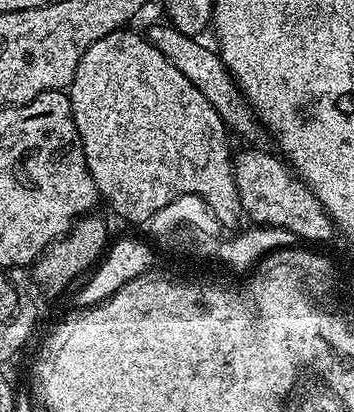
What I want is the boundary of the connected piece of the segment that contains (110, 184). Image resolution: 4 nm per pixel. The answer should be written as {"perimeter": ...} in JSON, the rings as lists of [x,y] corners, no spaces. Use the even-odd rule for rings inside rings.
{"perimeter":[[[129,31],[112,32],[107,34],[107,38],[99,38],[99,42],[95,42],[95,46],[91,46],[91,50],[87,50],[87,54],[83,54],[83,58],[79,58],[75,78],[69,83],[67,89],[71,110],[73,111],[73,121],[81,135],[85,161],[100,199],[104,203],[106,200],[113,207],[115,215],[130,220],[135,226],[141,226],[145,220],[151,219],[161,207],[175,202],[181,195],[197,195],[214,212],[214,216],[221,224],[222,229],[236,229],[238,227],[236,224],[243,220],[243,209],[239,198],[239,190],[235,186],[235,178],[233,177],[233,156],[231,151],[229,152],[230,133],[227,131],[224,122],[219,118],[219,114],[211,106],[211,102],[207,102],[207,98],[203,98],[203,94],[199,94],[199,90],[195,90],[195,86],[191,86],[191,82],[187,78],[183,78],[183,74],[179,74],[179,70],[175,70],[175,66],[169,59],[163,54],[159,54],[159,50],[155,50],[155,46],[142,33],[140,36],[137,32]]]}

